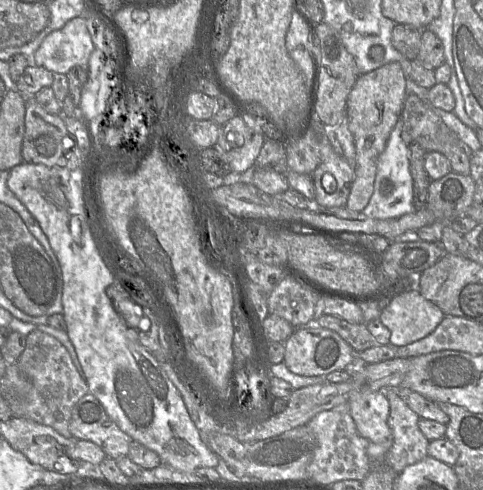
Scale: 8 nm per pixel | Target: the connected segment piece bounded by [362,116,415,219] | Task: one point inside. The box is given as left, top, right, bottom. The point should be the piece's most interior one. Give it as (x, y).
(392, 197)

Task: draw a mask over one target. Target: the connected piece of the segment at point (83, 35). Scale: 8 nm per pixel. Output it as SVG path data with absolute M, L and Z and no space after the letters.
M75 17L44 38L30 65L65 75L73 67L88 70L89 58L94 50L92 39L95 40L88 31L85 17Z

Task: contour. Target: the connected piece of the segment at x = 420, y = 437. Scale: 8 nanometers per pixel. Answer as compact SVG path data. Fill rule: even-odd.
M386 389L390 412L388 425L392 431L393 444L387 452L387 463L395 472L401 473L407 466L428 456L429 440L418 427L420 417L397 395L395 389Z

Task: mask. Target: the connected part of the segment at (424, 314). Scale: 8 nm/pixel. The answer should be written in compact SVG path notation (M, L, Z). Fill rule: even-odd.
M412 287L393 297L382 309L379 319L390 330L390 343L400 347L432 333L444 317L437 305Z

